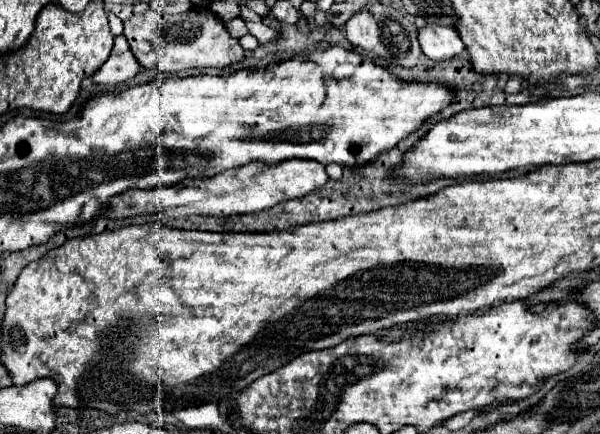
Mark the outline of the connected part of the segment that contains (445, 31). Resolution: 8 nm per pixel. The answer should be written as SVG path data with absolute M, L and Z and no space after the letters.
M428 23L418 31L418 41L422 53L434 61L446 61L464 51L464 43L454 27Z

